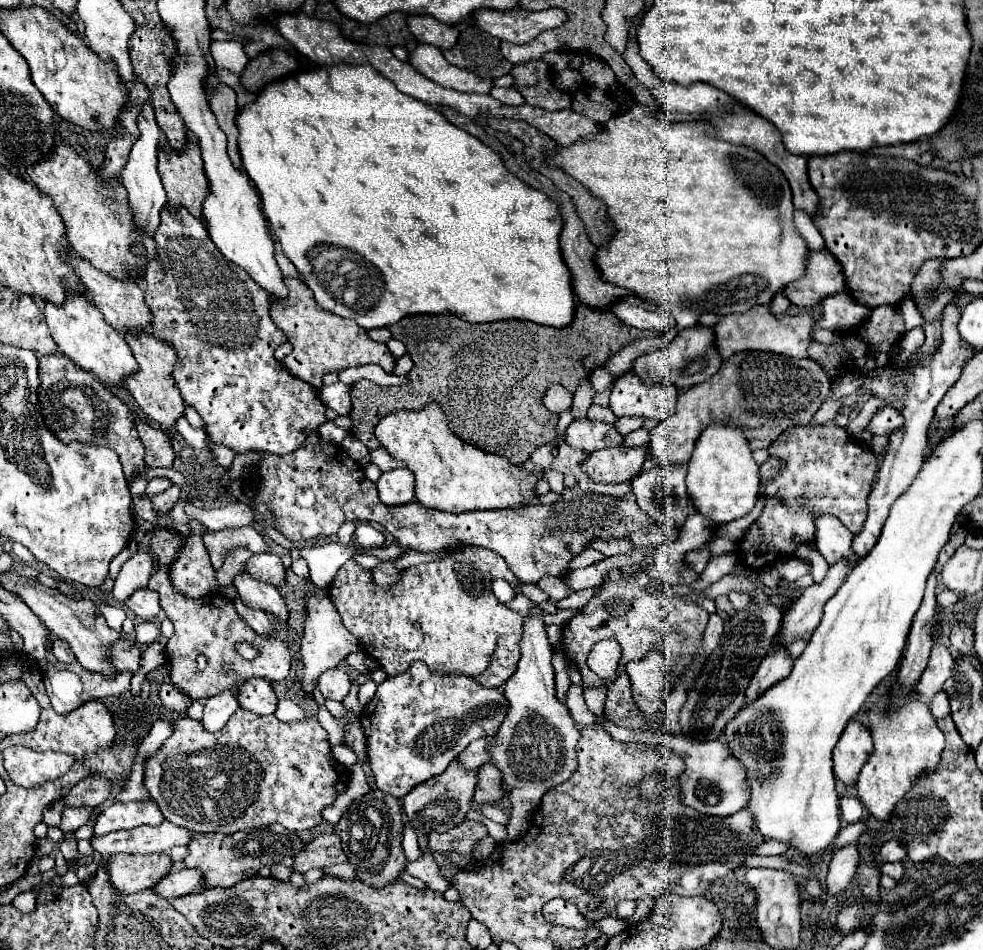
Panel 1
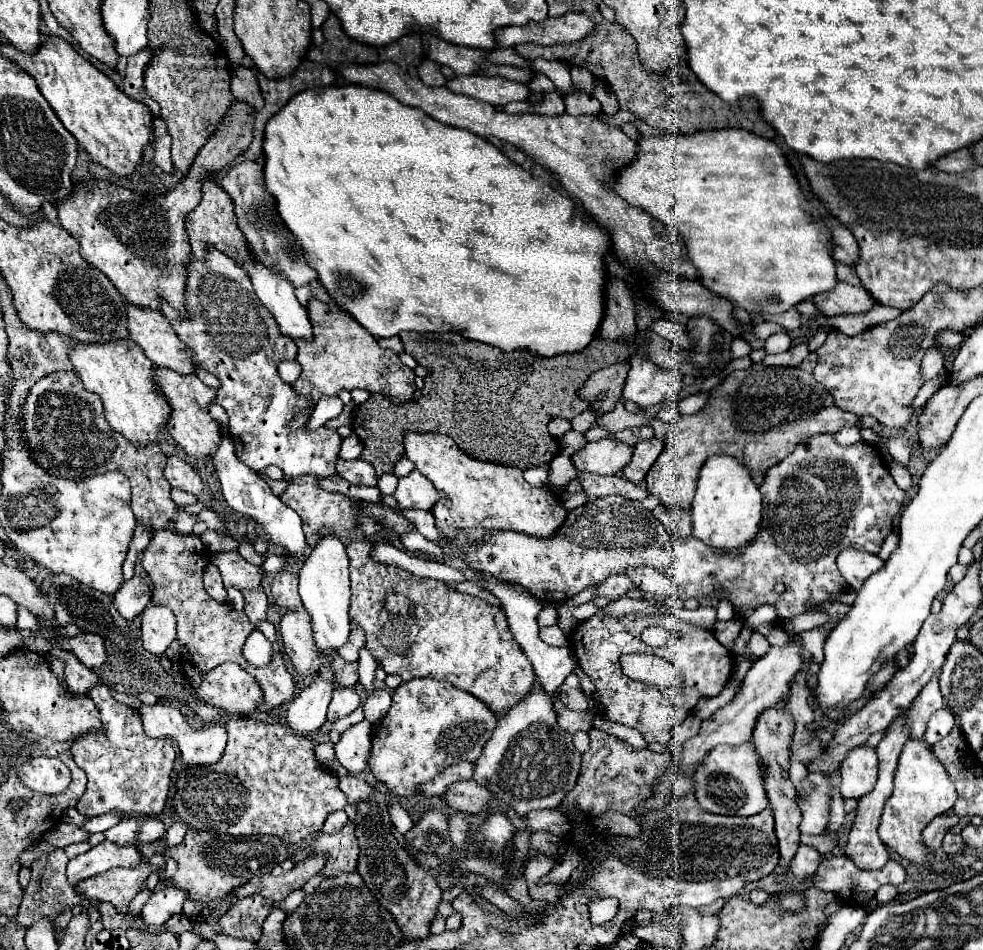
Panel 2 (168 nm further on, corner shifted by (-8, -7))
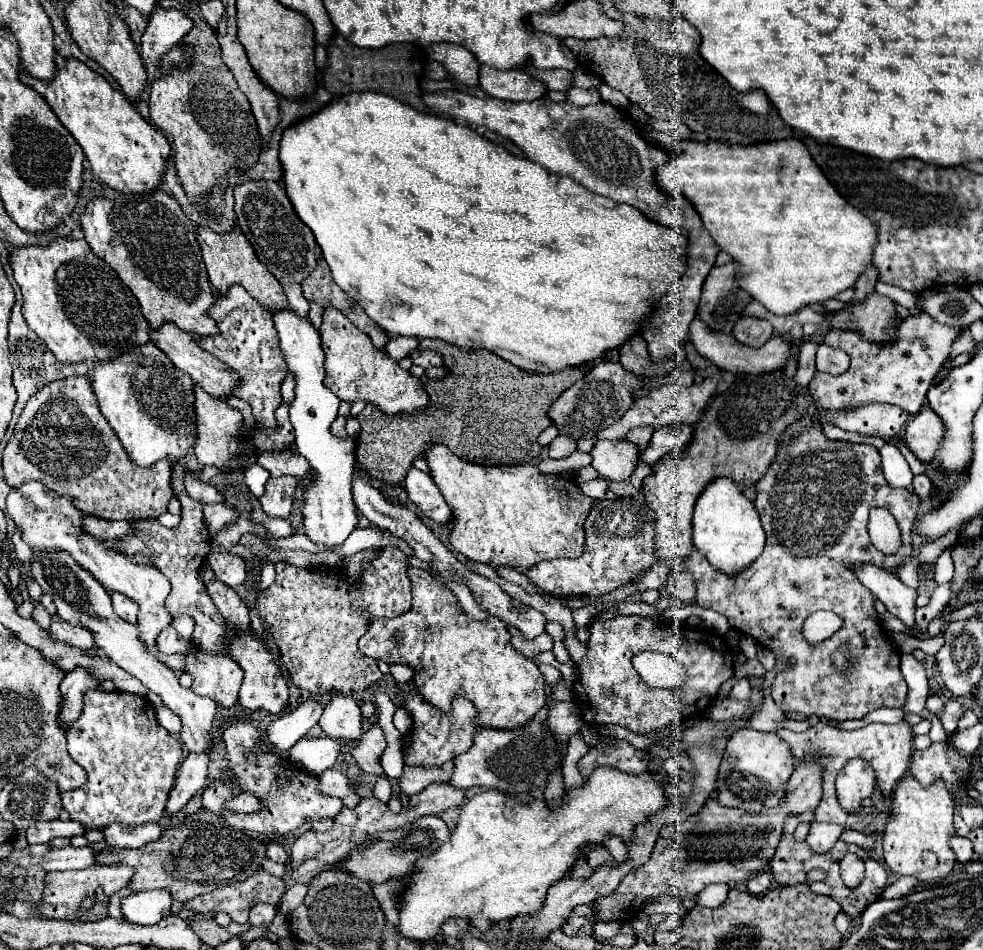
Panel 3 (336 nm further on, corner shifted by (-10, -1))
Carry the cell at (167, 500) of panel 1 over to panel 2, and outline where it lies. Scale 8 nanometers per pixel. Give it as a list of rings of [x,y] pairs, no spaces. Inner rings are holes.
[[[54,372],[34,384],[22,406],[22,438],[34,462],[58,478],[86,478],[120,470],[132,484],[132,510],[138,524],[146,528],[164,528],[168,520],[176,522],[176,530],[190,534],[196,516],[180,512],[170,498],[170,482],[164,478],[166,454],[158,444],[148,444],[138,452],[126,438],[110,430],[104,418],[104,406],[98,394],[88,392],[74,372]]]

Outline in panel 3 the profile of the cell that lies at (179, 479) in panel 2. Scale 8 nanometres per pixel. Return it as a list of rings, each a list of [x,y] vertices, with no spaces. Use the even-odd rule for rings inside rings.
[[[190,472],[184,474],[184,488],[188,492],[188,496],[192,496],[194,500],[198,502],[222,502],[222,494],[210,486],[208,482],[202,482],[202,480],[196,480]]]

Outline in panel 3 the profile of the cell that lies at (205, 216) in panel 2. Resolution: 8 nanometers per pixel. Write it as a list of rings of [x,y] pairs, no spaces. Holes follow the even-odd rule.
[[[198,226],[198,246],[202,250],[202,260],[206,264],[208,270],[208,278],[210,284],[218,290],[218,292],[226,292],[228,286],[232,284],[240,284],[244,286],[256,300],[260,300],[260,304],[268,306],[268,310],[272,312],[274,308],[282,308],[288,306],[288,300],[284,296],[284,290],[280,288],[278,280],[268,272],[268,268],[256,258],[254,248],[250,246],[250,242],[246,240],[246,236],[242,234],[242,230],[238,226],[234,226],[230,232],[214,232],[210,226]]]

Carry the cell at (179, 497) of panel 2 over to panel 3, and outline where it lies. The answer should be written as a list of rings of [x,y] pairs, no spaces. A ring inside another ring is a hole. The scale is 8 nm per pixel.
[[[202,504],[202,512],[204,512],[206,526],[212,534],[218,532],[222,526],[226,526],[228,522],[232,522],[238,516],[232,508],[226,508],[222,504]]]

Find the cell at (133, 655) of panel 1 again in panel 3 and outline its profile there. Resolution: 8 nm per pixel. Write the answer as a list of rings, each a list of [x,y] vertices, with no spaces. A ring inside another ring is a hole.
[[[52,620],[50,624],[50,632],[56,640],[60,642],[66,642],[68,646],[88,654],[92,652],[92,648],[96,646],[94,644],[94,638],[92,638],[92,632],[88,632],[86,628],[82,626],[72,626],[72,624],[64,624],[62,620]]]

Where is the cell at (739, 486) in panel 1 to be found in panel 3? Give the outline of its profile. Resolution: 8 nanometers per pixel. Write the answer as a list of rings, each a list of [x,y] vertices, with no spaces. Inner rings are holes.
[[[714,478],[712,484],[702,490],[694,506],[692,528],[694,546],[708,558],[712,566],[716,566],[716,570],[724,574],[736,574],[744,570],[744,566],[760,556],[766,542],[766,534],[754,502],[750,502],[738,484],[730,478]]]

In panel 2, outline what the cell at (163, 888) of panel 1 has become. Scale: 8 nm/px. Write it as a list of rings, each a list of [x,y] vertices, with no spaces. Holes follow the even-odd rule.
[[[162,888],[154,892],[148,902],[142,906],[142,920],[146,924],[160,926],[164,924],[170,916],[182,912],[182,904],[186,900],[186,892],[180,888]]]

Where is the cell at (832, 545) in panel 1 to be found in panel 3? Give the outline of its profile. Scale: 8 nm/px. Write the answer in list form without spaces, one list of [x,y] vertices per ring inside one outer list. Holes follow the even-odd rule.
[[[852,564],[850,570],[886,606],[890,614],[900,618],[906,626],[914,626],[914,602],[918,596],[916,588],[904,586],[892,570],[876,564]]]

